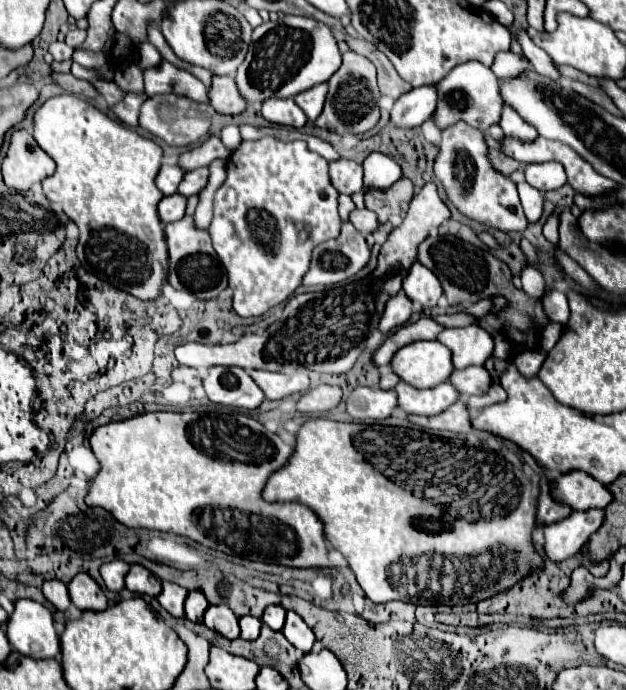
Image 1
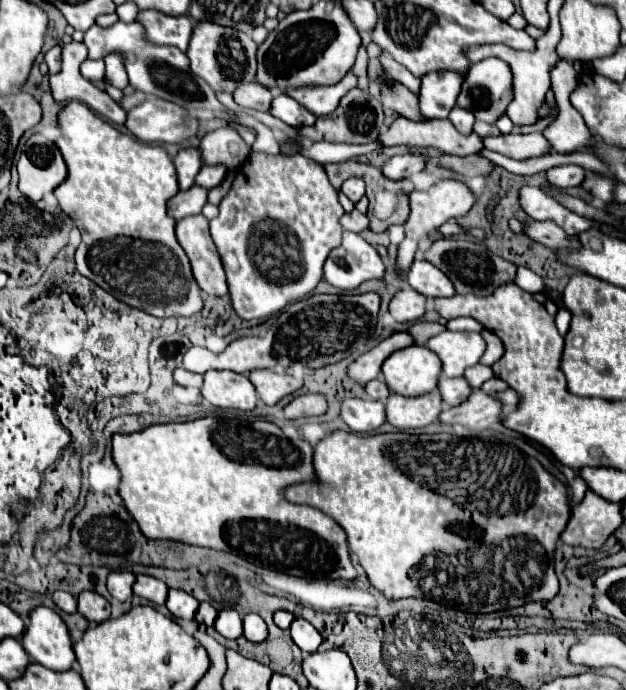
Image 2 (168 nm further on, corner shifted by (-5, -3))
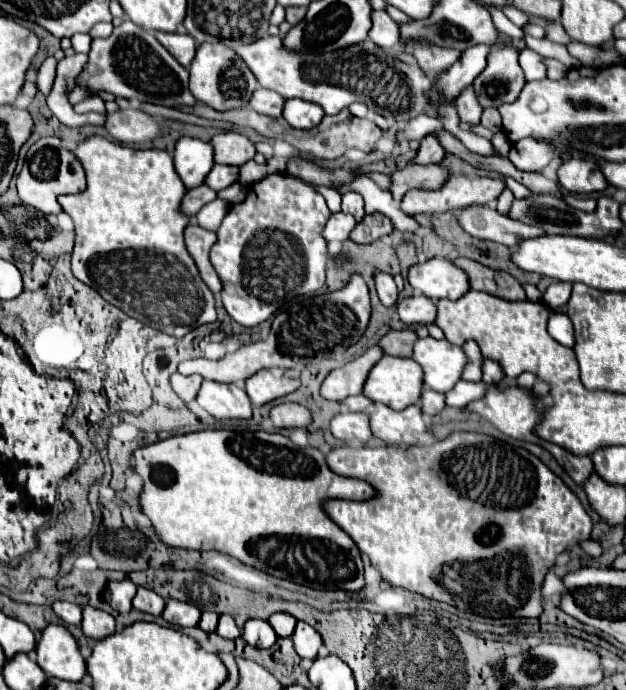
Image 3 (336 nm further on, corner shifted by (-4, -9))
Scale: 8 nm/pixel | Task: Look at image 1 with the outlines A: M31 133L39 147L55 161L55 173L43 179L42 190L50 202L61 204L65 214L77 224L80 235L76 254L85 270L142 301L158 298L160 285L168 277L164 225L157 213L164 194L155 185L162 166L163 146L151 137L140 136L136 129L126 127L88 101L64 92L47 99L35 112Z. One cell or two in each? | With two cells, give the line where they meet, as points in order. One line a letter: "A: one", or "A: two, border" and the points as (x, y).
A: one

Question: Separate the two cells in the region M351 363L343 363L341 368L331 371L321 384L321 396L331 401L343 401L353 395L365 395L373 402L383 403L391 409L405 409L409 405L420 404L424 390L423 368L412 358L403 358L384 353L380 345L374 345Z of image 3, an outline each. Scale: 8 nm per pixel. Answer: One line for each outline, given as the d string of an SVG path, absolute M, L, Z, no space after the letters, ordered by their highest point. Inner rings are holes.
M378 344L362 354L355 355L355 361L347 364L345 361L341 368L331 371L324 379L321 384L321 396L327 400L342 402L349 396L362 394L371 369L385 354Z
M385 354L367 376L362 395L400 410L420 404L424 388L423 368L417 361Z

